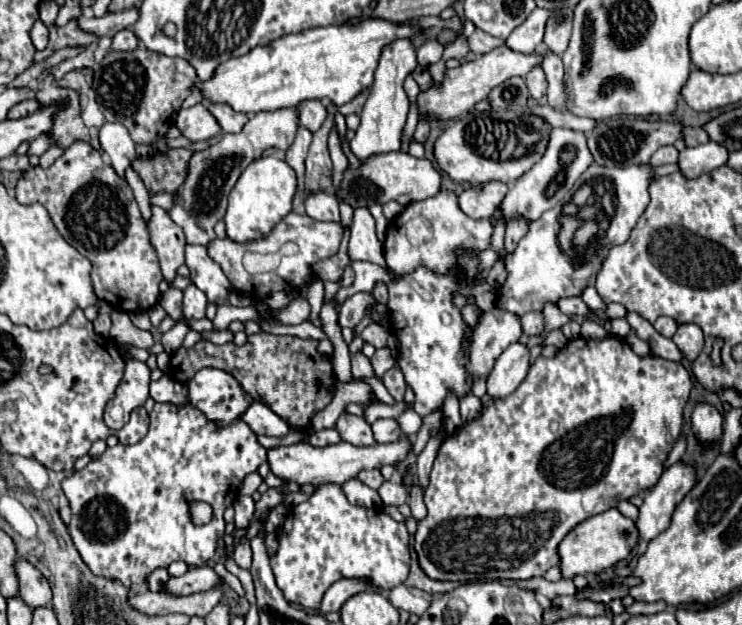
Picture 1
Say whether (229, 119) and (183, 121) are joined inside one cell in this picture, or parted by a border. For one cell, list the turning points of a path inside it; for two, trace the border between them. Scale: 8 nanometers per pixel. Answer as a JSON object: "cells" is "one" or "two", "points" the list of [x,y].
{"cells":"two","points":[[205,103],[206,107],[216,118],[216,121],[220,124],[220,127],[222,127],[222,134]]}

